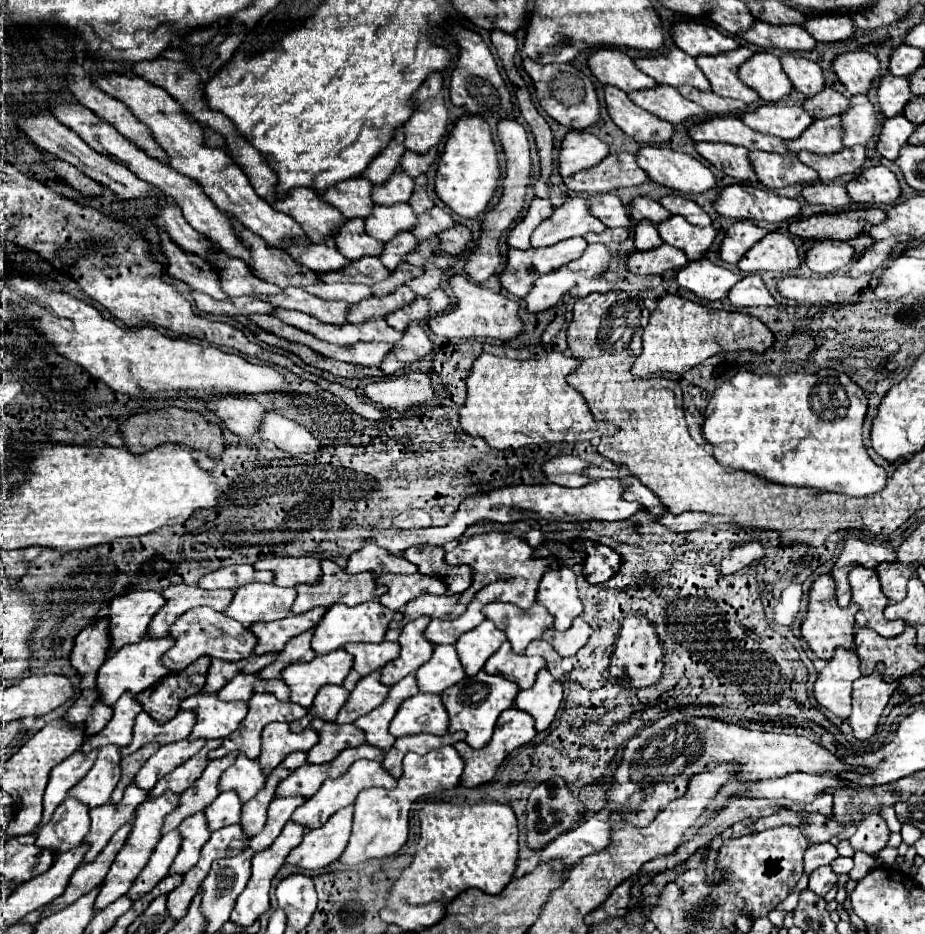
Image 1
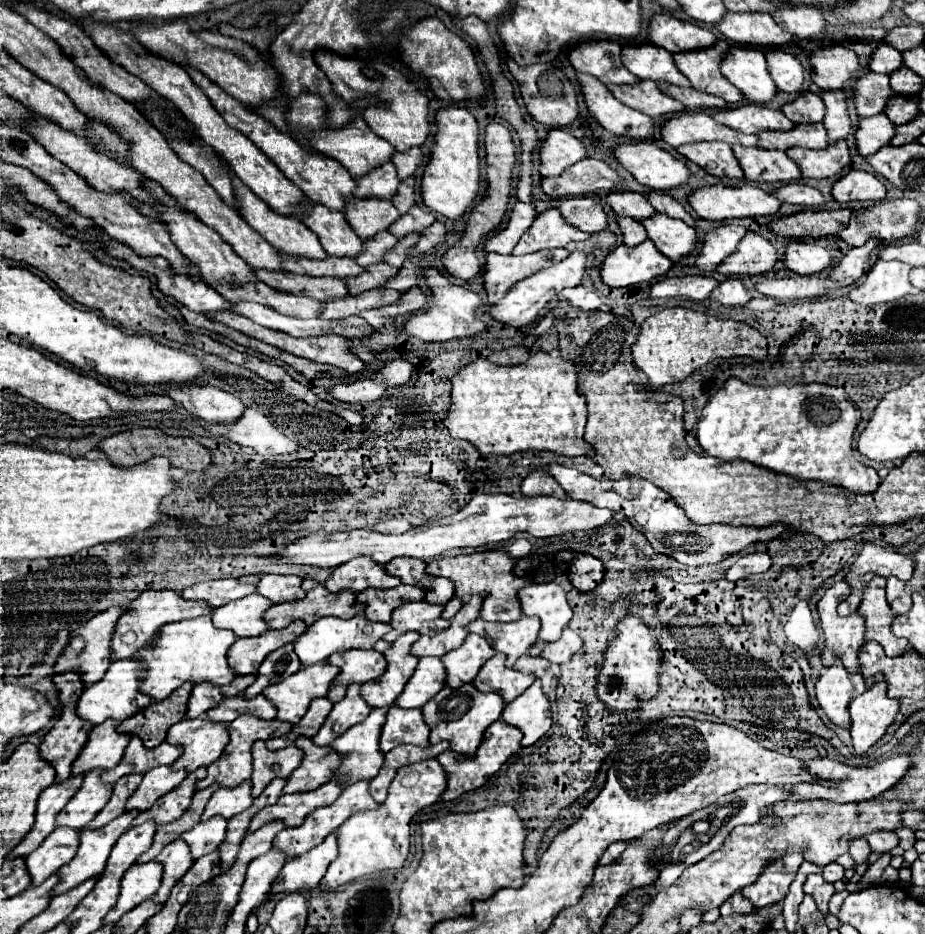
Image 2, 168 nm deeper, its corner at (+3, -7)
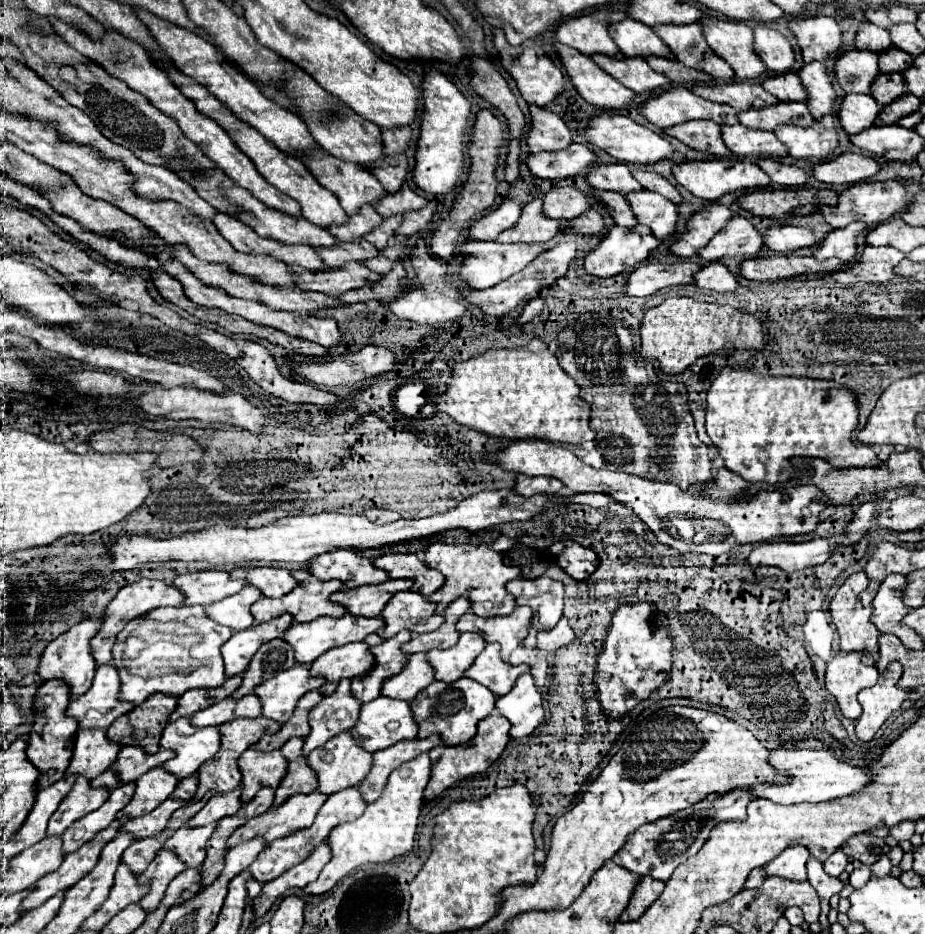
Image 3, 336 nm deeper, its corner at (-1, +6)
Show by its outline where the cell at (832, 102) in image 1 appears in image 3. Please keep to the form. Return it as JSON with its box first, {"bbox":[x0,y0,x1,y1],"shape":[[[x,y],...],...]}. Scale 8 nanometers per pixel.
{"bbox":[761,73,805,101],"shape":[[[783,73],[769,77],[761,83],[771,95],[775,95],[779,101],[805,101],[805,89],[795,73]]]}

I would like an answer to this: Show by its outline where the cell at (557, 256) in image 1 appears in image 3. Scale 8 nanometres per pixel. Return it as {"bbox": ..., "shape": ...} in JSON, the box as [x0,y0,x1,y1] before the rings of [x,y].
{"bbox":[457,241,543,289],"shape":[[[465,241],[459,247],[459,253],[463,255],[463,263],[457,275],[471,289],[487,289],[487,287],[493,287],[495,283],[501,283],[503,279],[509,279],[513,273],[519,273],[541,251],[543,251],[543,245],[519,245],[519,243],[505,245],[495,241]]]}

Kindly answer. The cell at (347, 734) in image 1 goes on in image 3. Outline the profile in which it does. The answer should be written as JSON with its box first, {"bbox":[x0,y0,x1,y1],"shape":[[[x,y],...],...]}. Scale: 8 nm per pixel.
{"bbox":[271,737,317,809],"shape":[[[299,737],[289,739],[281,747],[281,755],[287,759],[287,775],[281,779],[281,783],[277,787],[271,809],[279,807],[281,803],[285,803],[289,797],[293,797],[297,793],[311,793],[317,787],[317,777],[315,777],[313,769],[307,765],[307,759],[303,757],[301,747],[303,747],[303,739],[299,739]]]}

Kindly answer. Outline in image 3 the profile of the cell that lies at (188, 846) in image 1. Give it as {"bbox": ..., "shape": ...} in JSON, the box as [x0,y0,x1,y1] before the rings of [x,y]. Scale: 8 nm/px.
{"bbox":[137,849,185,913],"shape":[[[161,849],[157,853],[157,857],[151,861],[151,865],[147,867],[147,871],[143,871],[137,881],[139,885],[149,883],[149,893],[139,901],[139,907],[145,913],[151,913],[157,909],[157,905],[161,903],[165,889],[169,885],[171,879],[177,877],[177,873],[181,873],[185,869],[185,865],[179,861],[179,857],[175,857],[175,853],[167,853],[165,849]]]}

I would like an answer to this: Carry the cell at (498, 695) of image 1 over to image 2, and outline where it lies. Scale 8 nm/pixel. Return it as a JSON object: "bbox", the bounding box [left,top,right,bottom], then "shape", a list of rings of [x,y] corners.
{"bbox":[423,684,505,756],"shape":[[[463,684],[461,688],[445,686],[433,698],[433,702],[427,702],[427,706],[423,706],[425,722],[431,726],[429,742],[437,744],[441,740],[449,740],[451,742],[451,750],[455,750],[457,754],[463,754],[463,756],[473,756],[477,752],[479,744],[481,744],[483,732],[495,720],[501,718],[503,708],[505,708],[505,700],[503,700],[501,694],[481,692],[473,684]]]}

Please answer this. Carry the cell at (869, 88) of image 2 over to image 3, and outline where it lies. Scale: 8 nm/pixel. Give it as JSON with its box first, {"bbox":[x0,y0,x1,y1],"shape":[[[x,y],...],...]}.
{"bbox":[835,49,879,93],"shape":[[[849,49],[835,61],[835,75],[845,93],[869,93],[873,79],[879,73],[877,53]]]}

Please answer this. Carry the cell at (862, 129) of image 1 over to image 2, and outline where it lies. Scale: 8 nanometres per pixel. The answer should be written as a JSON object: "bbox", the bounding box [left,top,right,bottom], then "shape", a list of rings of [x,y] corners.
{"bbox":[811,84,855,144],"shape":[[[811,84],[811,90],[821,94],[823,102],[827,106],[827,114],[825,114],[823,124],[827,126],[827,132],[829,132],[829,144],[835,144],[839,140],[847,140],[855,132],[851,118],[847,114],[847,94],[843,90],[839,90],[839,92],[821,90],[815,84]]]}

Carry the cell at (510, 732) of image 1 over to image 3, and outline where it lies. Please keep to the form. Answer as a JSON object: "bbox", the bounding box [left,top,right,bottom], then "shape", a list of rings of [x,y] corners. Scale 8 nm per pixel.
{"bbox":[423,715,511,801],"shape":[[[489,715],[483,721],[479,721],[477,727],[477,735],[467,743],[467,745],[457,745],[457,747],[447,747],[447,745],[437,745],[429,751],[431,757],[431,779],[425,787],[423,797],[427,801],[439,797],[445,789],[449,789],[451,785],[455,785],[457,781],[475,775],[475,773],[483,773],[505,749],[505,745],[509,743],[509,727],[511,723],[501,717],[501,715]]]}

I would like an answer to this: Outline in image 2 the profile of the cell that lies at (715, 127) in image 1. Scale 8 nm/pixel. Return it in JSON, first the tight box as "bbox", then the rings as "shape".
{"bbox":[661,112,759,148],"shape":[[[683,112],[681,116],[665,122],[661,136],[673,148],[695,144],[695,142],[727,142],[731,146],[759,146],[757,136],[749,136],[737,130],[731,130],[719,122],[715,122],[705,112]]]}

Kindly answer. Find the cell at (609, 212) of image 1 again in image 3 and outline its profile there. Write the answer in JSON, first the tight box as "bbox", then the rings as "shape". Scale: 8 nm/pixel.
{"bbox":[541,185,591,221],"shape":[[[571,185],[555,187],[541,199],[543,199],[543,215],[549,219],[567,219],[569,221],[591,207],[587,195],[579,193]]]}

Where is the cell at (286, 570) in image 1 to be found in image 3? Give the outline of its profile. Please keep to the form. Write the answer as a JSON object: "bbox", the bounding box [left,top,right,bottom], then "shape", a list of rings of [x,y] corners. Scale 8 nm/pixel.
{"bbox":[231,567,297,597],"shape":[[[243,567],[231,571],[233,579],[243,579],[245,583],[257,587],[263,597],[283,597],[287,595],[297,583],[291,577],[287,569],[275,569],[275,567]]]}

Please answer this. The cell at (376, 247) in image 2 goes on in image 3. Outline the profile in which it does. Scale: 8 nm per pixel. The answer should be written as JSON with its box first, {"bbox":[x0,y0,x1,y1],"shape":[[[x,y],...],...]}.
{"bbox":[327,205,383,241],"shape":[[[363,205],[355,215],[349,217],[347,223],[341,225],[331,225],[327,231],[337,239],[337,241],[357,241],[377,225],[381,225],[383,217],[375,213],[371,205]]]}

